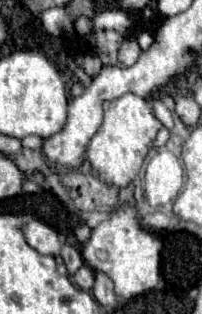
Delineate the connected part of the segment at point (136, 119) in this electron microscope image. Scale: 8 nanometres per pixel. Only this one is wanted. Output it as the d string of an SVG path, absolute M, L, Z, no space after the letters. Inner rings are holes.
M124 94L116 100L104 102L104 122L88 146L88 160L104 182L126 186L138 174L148 150L152 148L162 122L154 116L152 104L138 94Z

